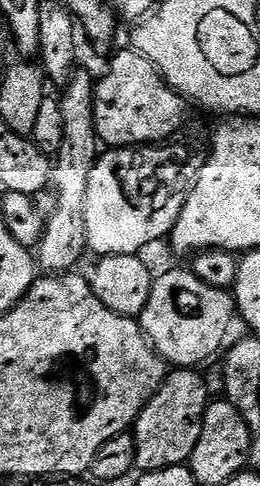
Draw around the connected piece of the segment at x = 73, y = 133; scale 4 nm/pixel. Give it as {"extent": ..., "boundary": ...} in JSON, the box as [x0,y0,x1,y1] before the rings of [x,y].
{"extent":[37,70,101,274],"boundary":[[[77,70],[73,75],[71,75],[71,80],[66,86],[62,89],[63,96],[60,95],[58,97],[59,105],[61,106],[61,114],[63,116],[63,121],[65,125],[65,134],[63,135],[63,139],[61,141],[61,150],[59,151],[58,156],[54,157],[53,160],[53,192],[55,188],[55,209],[52,212],[49,212],[49,215],[45,220],[45,227],[43,229],[43,236],[39,239],[39,243],[37,245],[37,264],[40,269],[44,273],[47,274],[67,274],[72,270],[78,269],[75,268],[79,263],[83,260],[83,255],[88,255],[89,249],[87,247],[87,231],[85,230],[85,202],[87,201],[89,195],[89,174],[93,174],[93,166],[97,161],[99,161],[101,155],[101,141],[99,139],[99,135],[97,134],[97,130],[95,129],[95,86],[97,80],[93,75],[90,76],[89,73],[83,72],[83,70]]]}

